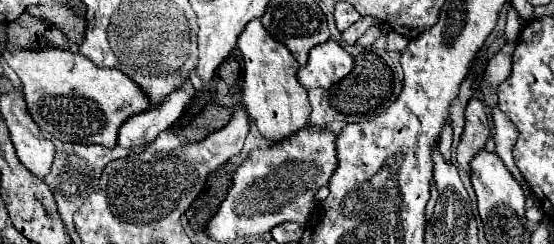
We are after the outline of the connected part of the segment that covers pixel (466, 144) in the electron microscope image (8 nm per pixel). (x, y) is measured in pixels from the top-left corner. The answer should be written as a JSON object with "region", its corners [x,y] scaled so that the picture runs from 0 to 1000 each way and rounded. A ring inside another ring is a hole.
{"region":[[[852,402],[841,434],[841,516],[827,590],[827,672],[838,697],[848,697],[852,648],[874,607],[877,574],[881,574],[877,426],[863,402]]]}

